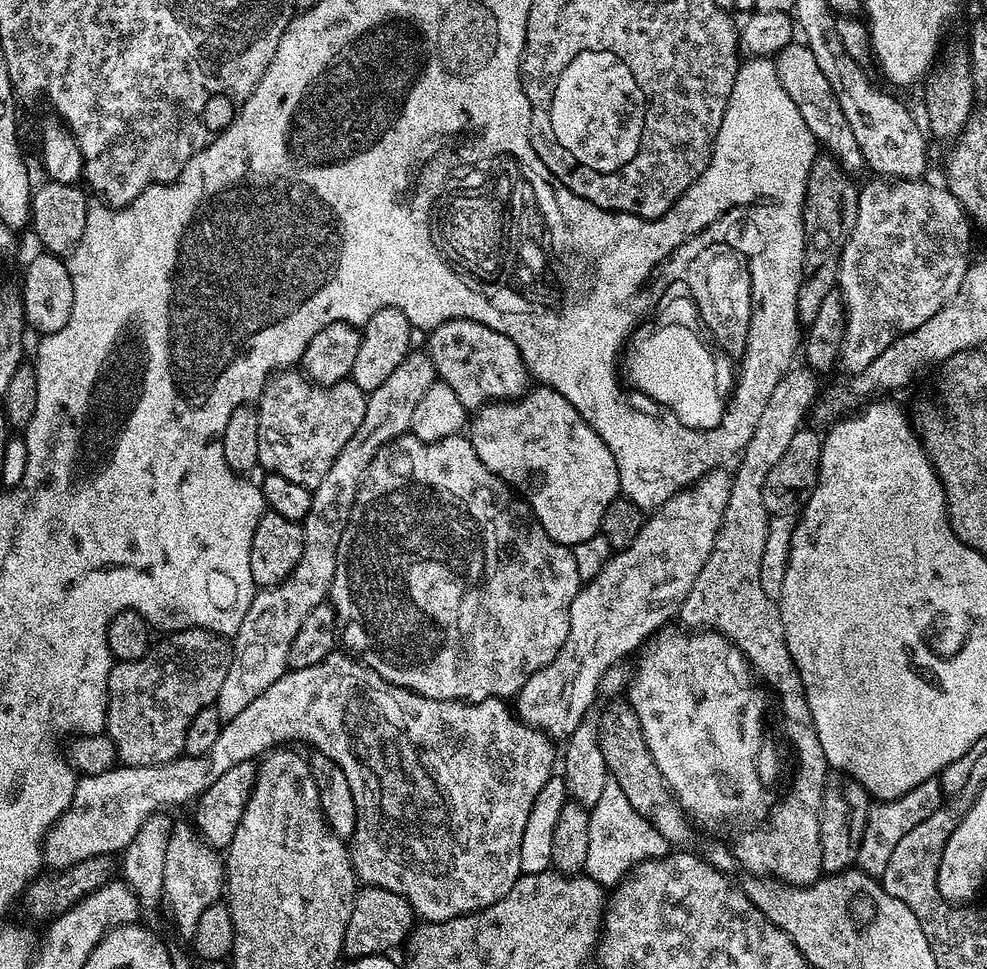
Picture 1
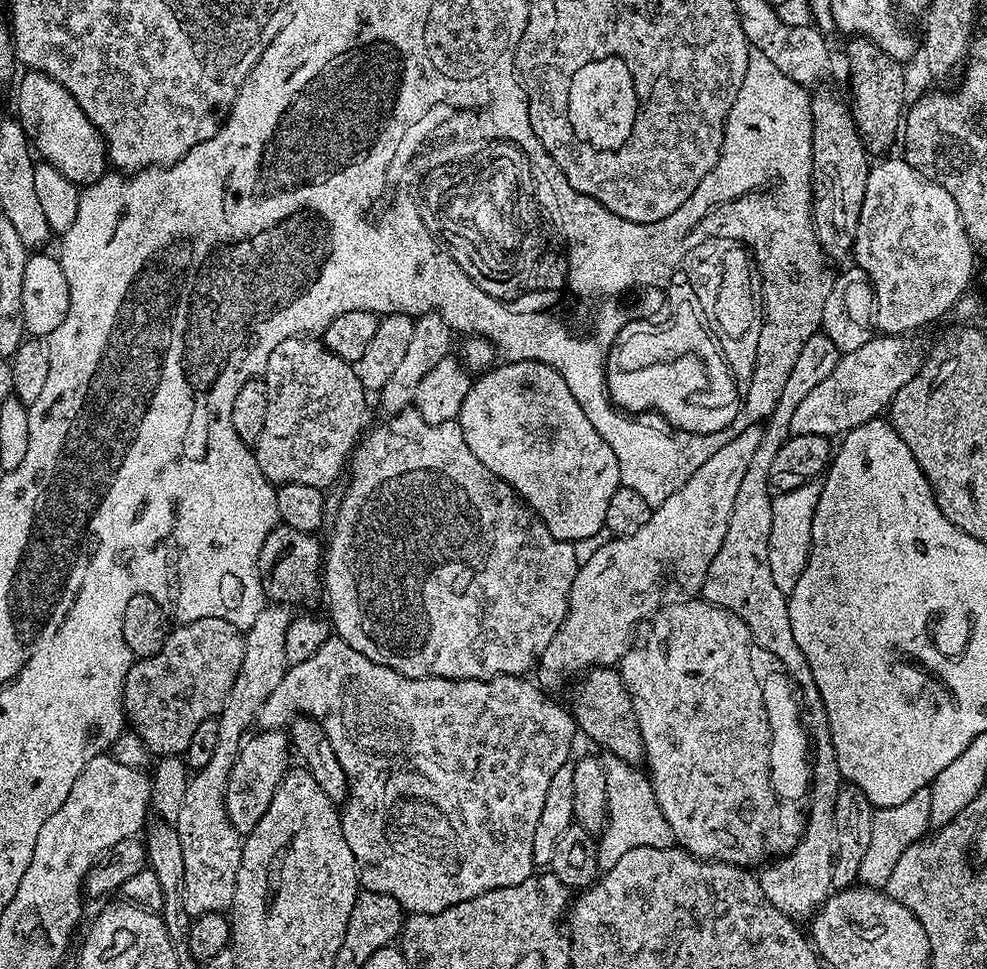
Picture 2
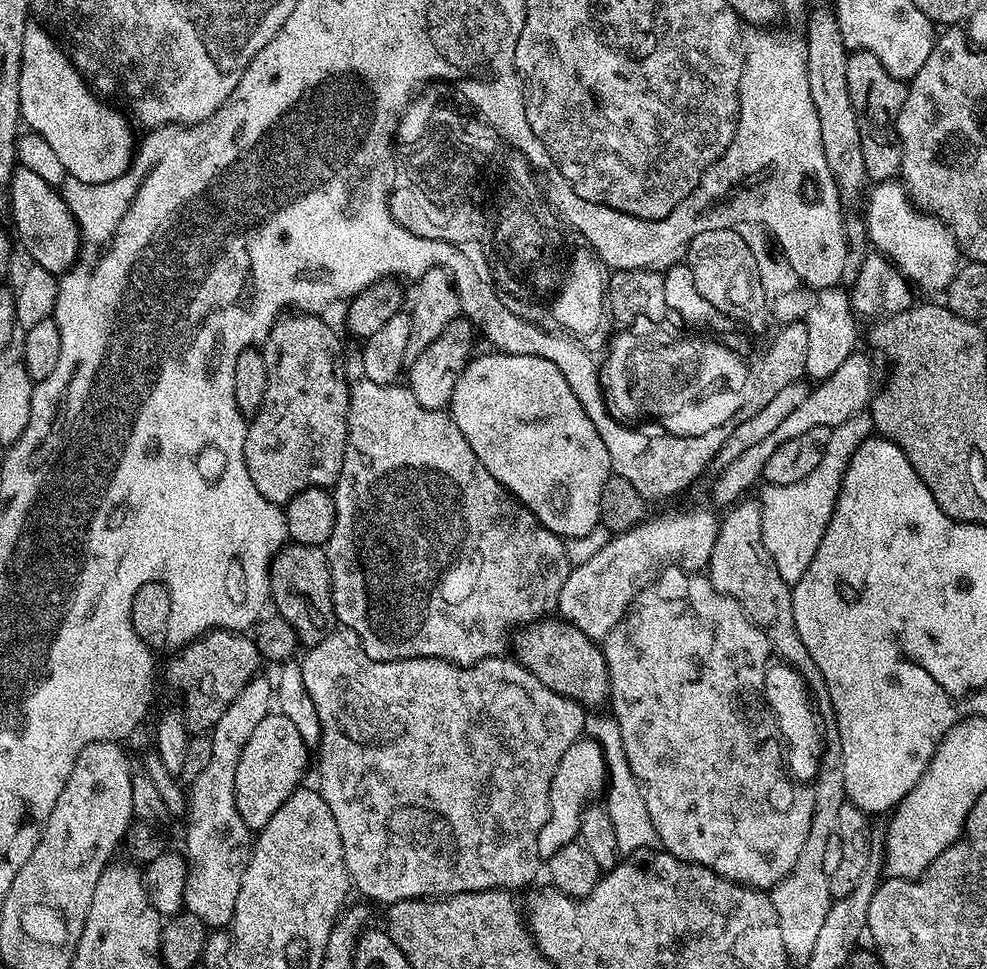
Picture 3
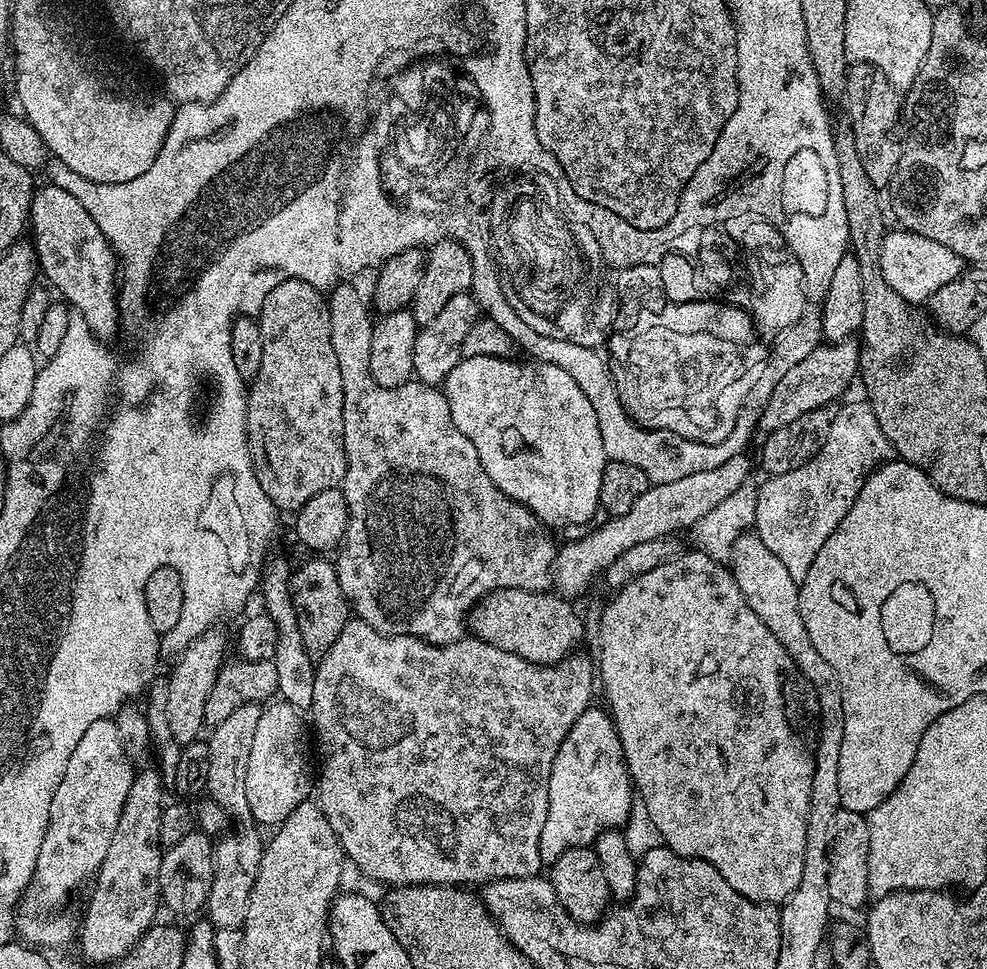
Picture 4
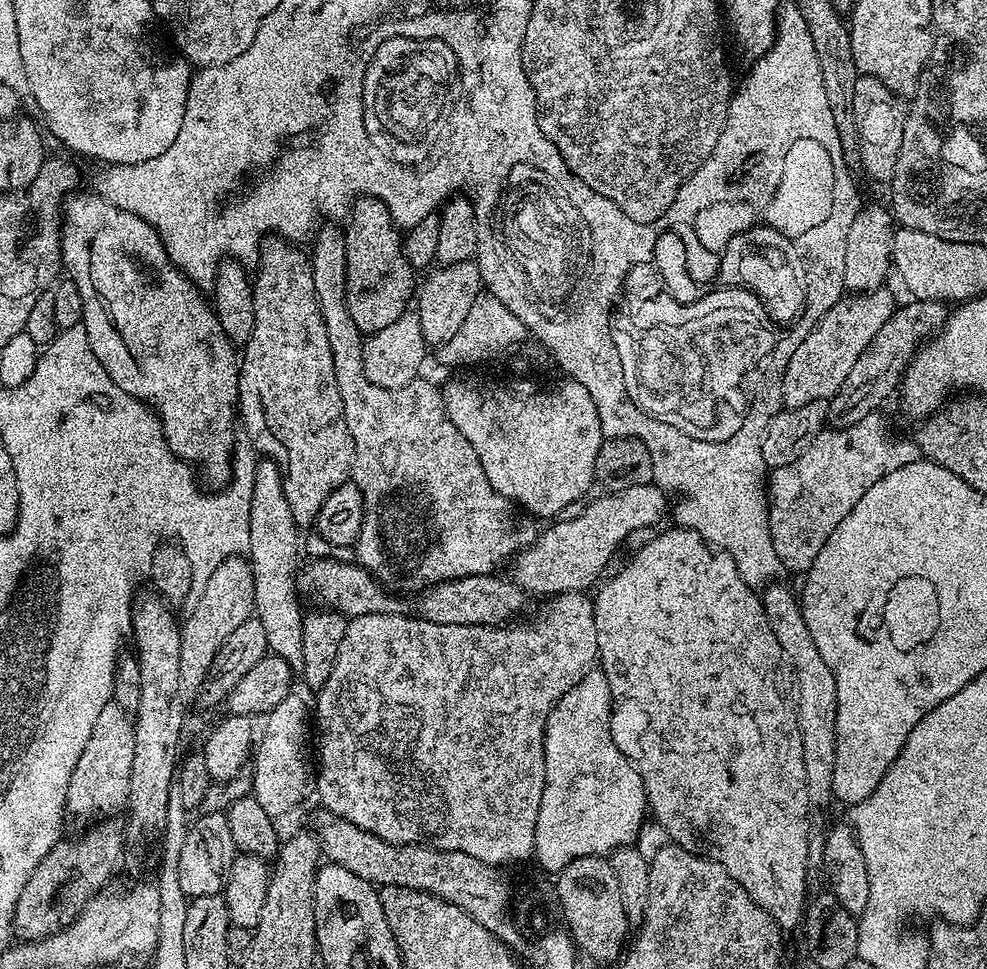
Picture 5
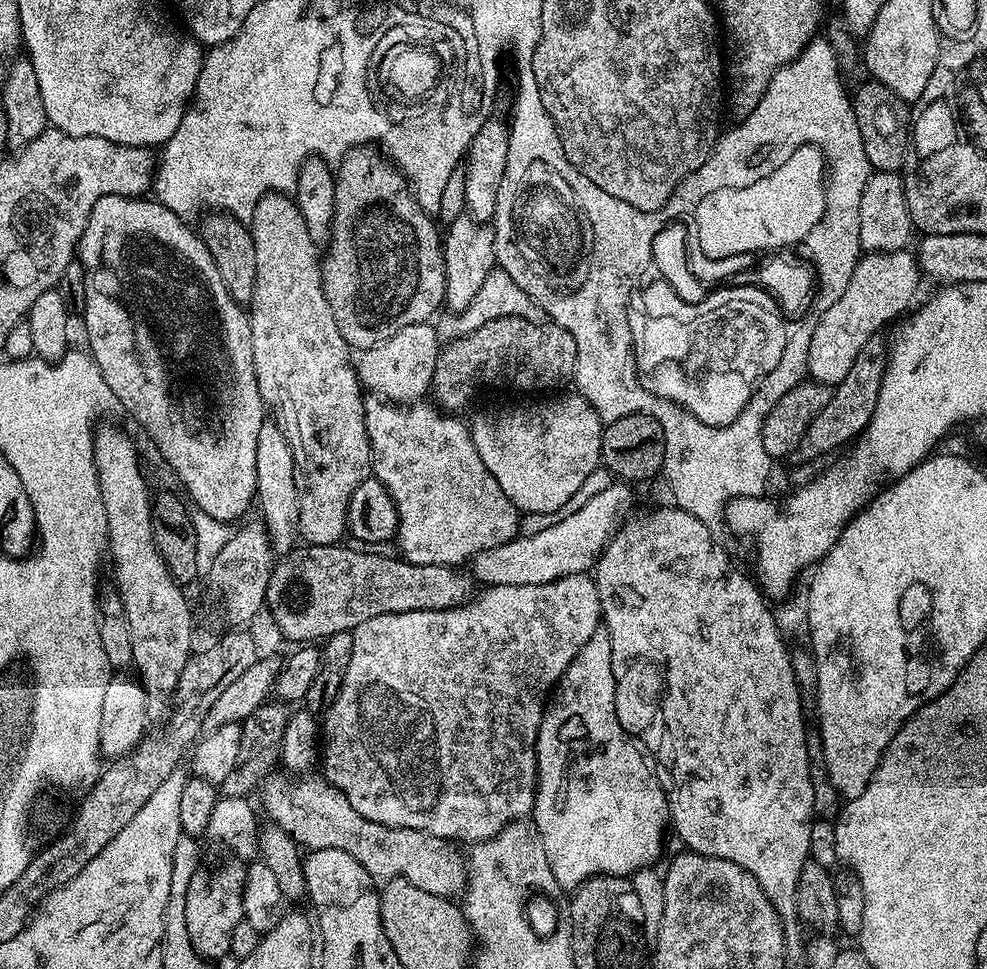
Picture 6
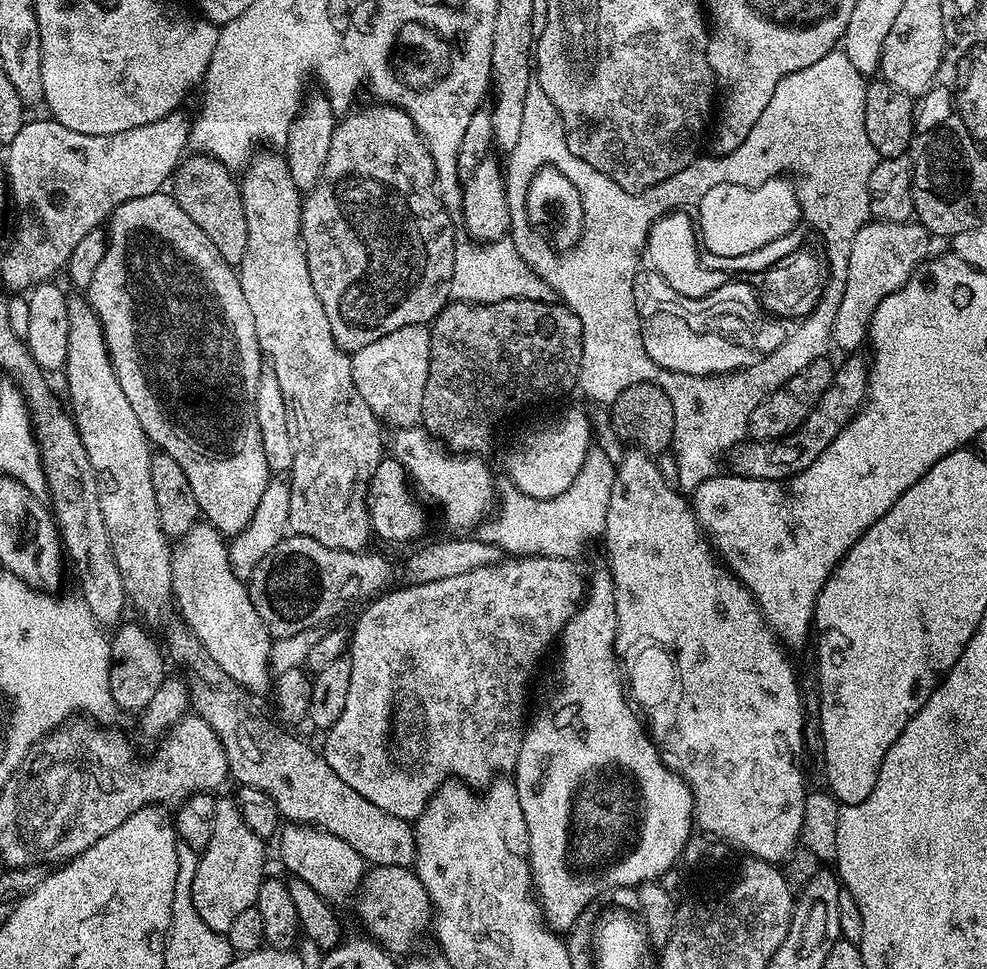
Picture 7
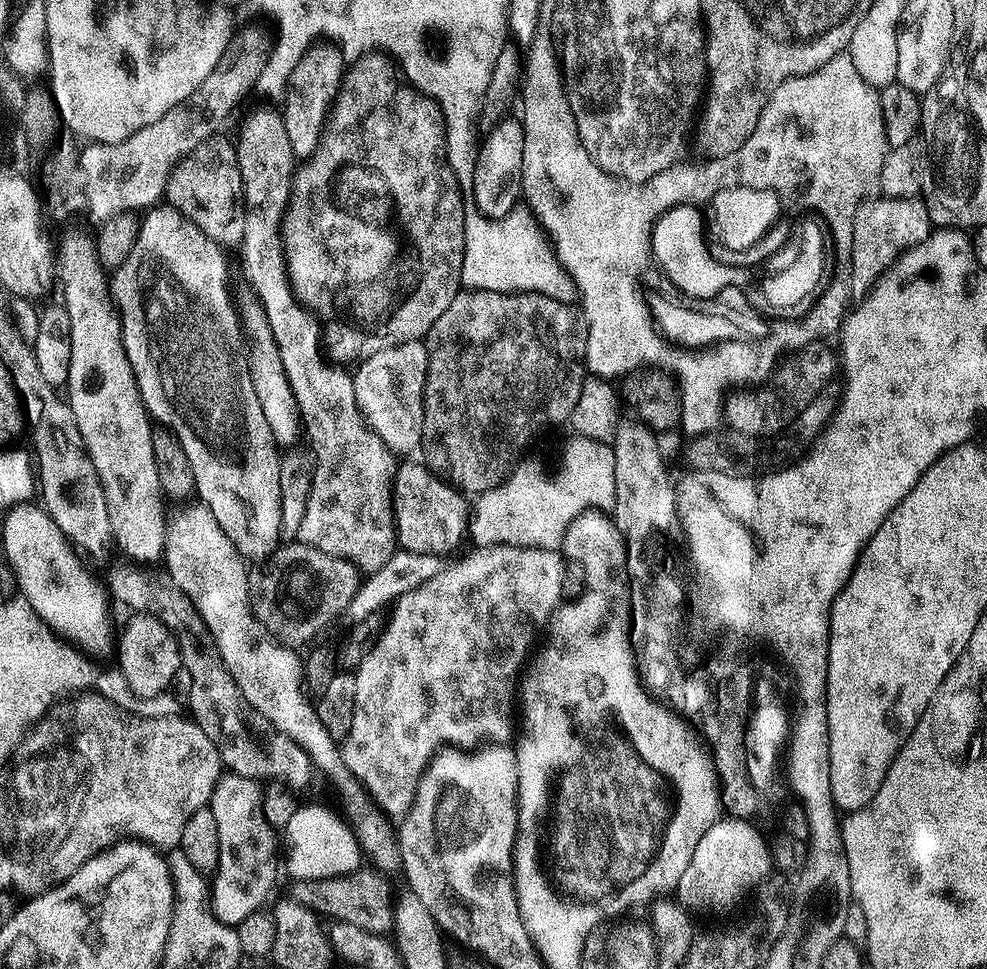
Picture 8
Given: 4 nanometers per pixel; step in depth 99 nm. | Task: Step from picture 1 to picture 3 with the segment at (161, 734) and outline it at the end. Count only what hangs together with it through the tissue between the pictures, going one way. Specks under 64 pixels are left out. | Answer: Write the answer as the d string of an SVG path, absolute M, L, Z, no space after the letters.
M211 629L196 639L169 662L164 680L184 699L182 711L189 729L204 734L214 727L222 714L226 714L230 702L234 702L261 671L262 657L255 641L245 633Z

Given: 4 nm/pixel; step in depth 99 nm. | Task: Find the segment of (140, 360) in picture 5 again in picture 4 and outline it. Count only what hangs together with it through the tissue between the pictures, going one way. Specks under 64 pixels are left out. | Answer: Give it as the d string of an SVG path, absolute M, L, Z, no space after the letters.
M59 183L37 187L32 193L30 236L31 232L43 279L45 276L47 283L80 311L79 317L96 337L108 338L104 336L114 335L116 328L118 332L118 257L86 206L74 194L66 194Z

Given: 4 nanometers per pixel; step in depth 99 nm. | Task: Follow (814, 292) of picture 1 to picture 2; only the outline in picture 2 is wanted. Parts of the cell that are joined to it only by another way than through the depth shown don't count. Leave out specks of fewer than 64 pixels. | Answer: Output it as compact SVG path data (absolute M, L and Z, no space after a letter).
M812 96L812 222L816 226L816 240L820 243L820 248L824 251L825 257L829 261L840 260L853 251L855 242L855 231L858 230L859 215L862 211L863 195L866 194L866 180L870 169L870 156L865 149L863 141L860 139L859 131L855 126L849 105L840 101L836 96Z

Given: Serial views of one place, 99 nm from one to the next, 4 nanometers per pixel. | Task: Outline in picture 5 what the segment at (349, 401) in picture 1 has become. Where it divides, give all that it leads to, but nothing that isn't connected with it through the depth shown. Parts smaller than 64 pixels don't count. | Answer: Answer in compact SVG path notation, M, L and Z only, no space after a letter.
M269 234L260 241L260 259L258 267L254 272L254 283L252 286L252 297L254 298L254 334L247 344L242 348L242 359L239 361L240 377L238 378L238 390L240 391L240 402L238 405L238 416L242 421L242 432L250 441L253 448L260 454L272 454L276 444L284 451L282 459L282 490L286 494L286 502L290 502L290 514L294 514L297 525L315 525L316 515L322 510L322 506L338 486L349 483L352 475L352 460L354 458L354 442L350 438L350 430L346 426L346 418L342 410L342 394L338 394L338 382L334 378L334 358L330 350L330 341L326 339L326 322L322 318L322 310L316 301L314 290L314 274L312 273L312 261L307 255L299 252L295 243L289 242L279 234Z

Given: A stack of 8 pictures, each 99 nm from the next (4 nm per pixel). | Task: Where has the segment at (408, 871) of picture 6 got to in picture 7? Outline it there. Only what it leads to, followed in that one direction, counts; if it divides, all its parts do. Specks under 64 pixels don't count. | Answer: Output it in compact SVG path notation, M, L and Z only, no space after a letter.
M186 623L171 624L167 625L167 628L169 627L168 648L166 644L167 655L171 659L173 656L188 671L186 680L190 685L190 700L195 715L204 719L218 734L218 738L226 750L228 771L233 781L236 779L240 786L247 786L256 789L257 792L270 794L270 798L285 821L315 826L350 842L350 846L354 846L354 850L369 865L398 866L402 864L408 866L415 861L416 834L409 821L394 818L394 814L386 814L386 810L378 810L378 806L374 806L374 802L366 802L366 798L362 798L362 794L358 794L358 790L350 790L350 786L346 786L346 782L342 782L342 778L338 778L338 774L334 774L334 770L330 770L330 766L317 749L315 752L310 745L303 744L296 736L291 736L293 733L285 730L279 723L273 722L271 719L268 721L251 704L251 700L254 700L253 693L246 691L238 682L234 682L234 678L230 678L230 674L226 674L226 670L222 670L222 666L218 666L218 662L214 662L214 658L210 658L210 650L206 650L206 646Z

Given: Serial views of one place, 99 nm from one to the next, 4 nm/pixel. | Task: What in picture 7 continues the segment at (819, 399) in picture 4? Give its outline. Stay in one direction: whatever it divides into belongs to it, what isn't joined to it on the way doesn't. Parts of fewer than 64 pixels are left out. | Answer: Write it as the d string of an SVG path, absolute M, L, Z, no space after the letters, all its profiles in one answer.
M872 218L865 223L856 234L850 245L850 256L848 273L844 279L844 293L838 302L836 317L832 323L831 343L845 348L845 353L852 354L857 351L859 344L865 341L868 331L868 318L872 315L876 304L883 298L889 296L894 290L901 288L908 281L909 274L917 264L925 259L924 251L928 248L930 234L923 224L919 222L905 222L902 220L886 220L883 218Z

